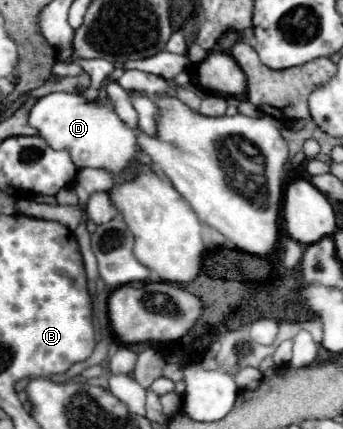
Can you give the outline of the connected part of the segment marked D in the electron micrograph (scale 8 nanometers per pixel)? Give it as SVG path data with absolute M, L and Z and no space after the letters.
M48 93L40 97L30 109L28 125L38 129L40 137L52 149L68 149L78 169L102 167L110 173L120 173L134 163L138 153L136 133L118 119L108 101L88 103L82 95Z

